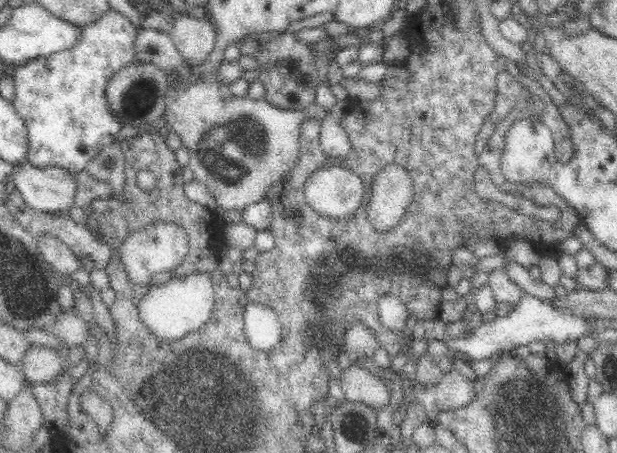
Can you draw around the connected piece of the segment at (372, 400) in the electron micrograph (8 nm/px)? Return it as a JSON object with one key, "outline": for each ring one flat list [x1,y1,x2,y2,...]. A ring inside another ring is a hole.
{"outline":[[351,363,341,370,340,387,346,400,357,401,380,409,390,404,390,392,370,370]]}

